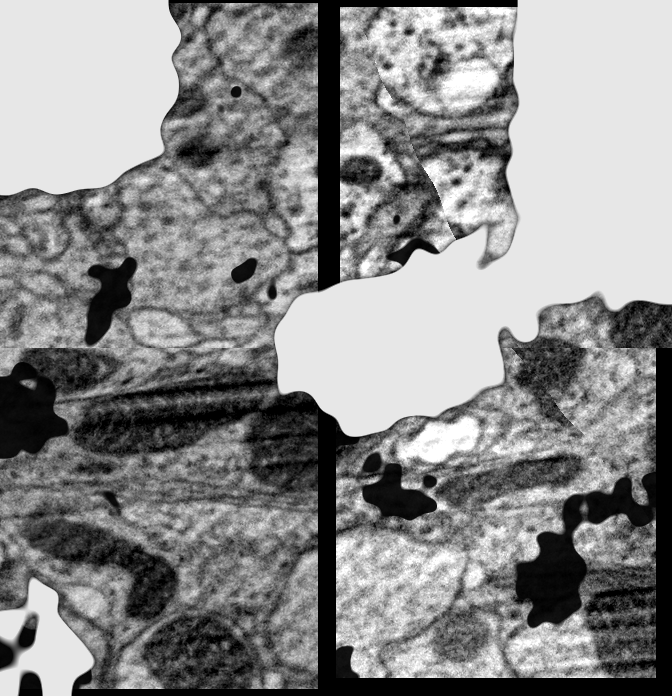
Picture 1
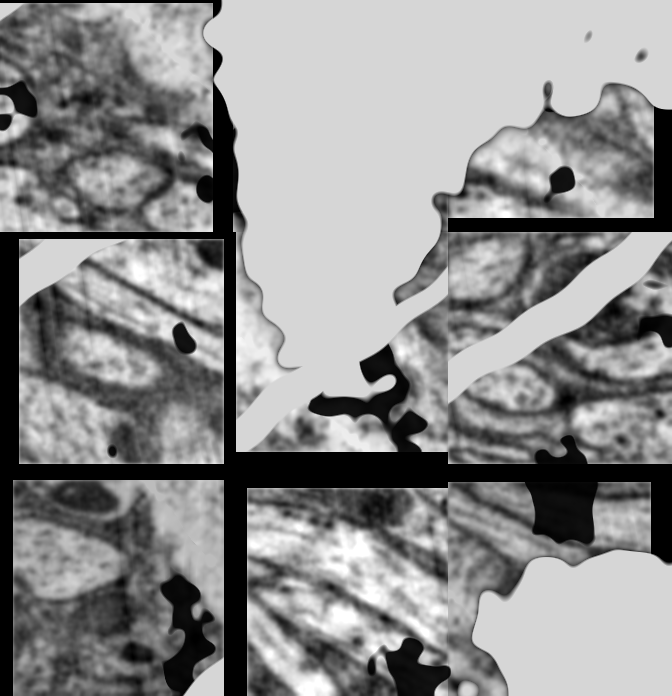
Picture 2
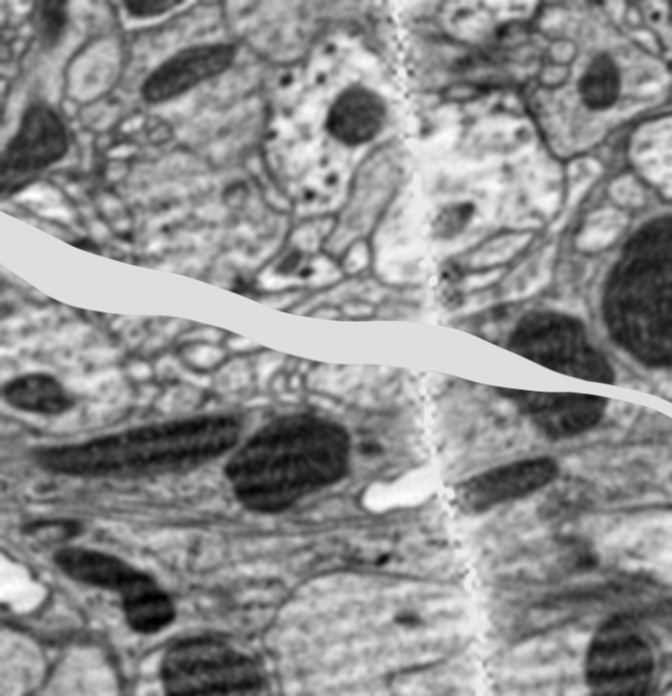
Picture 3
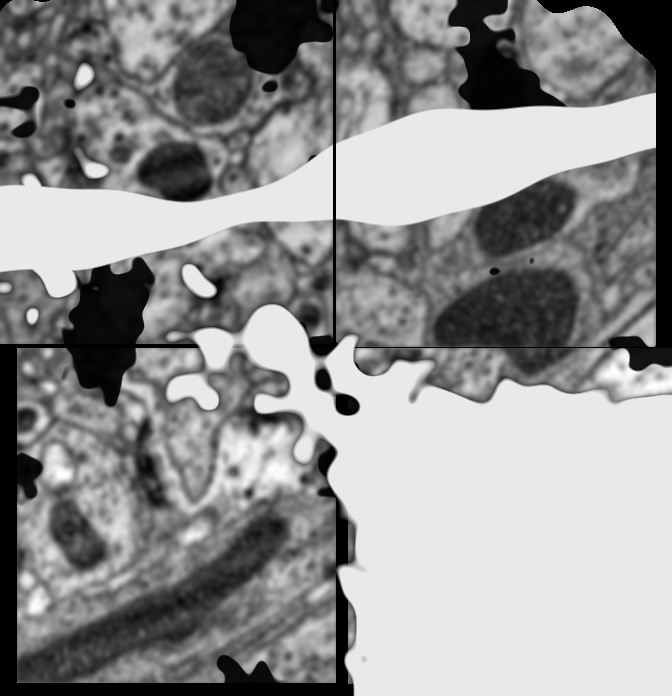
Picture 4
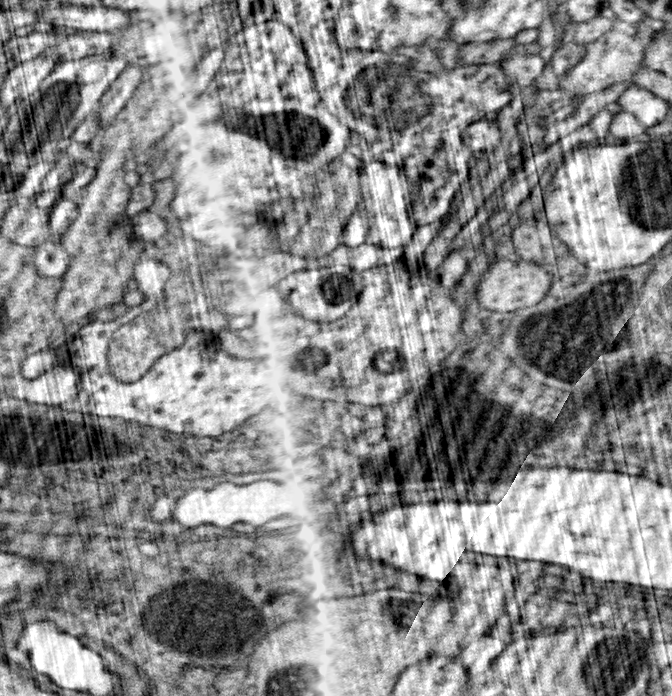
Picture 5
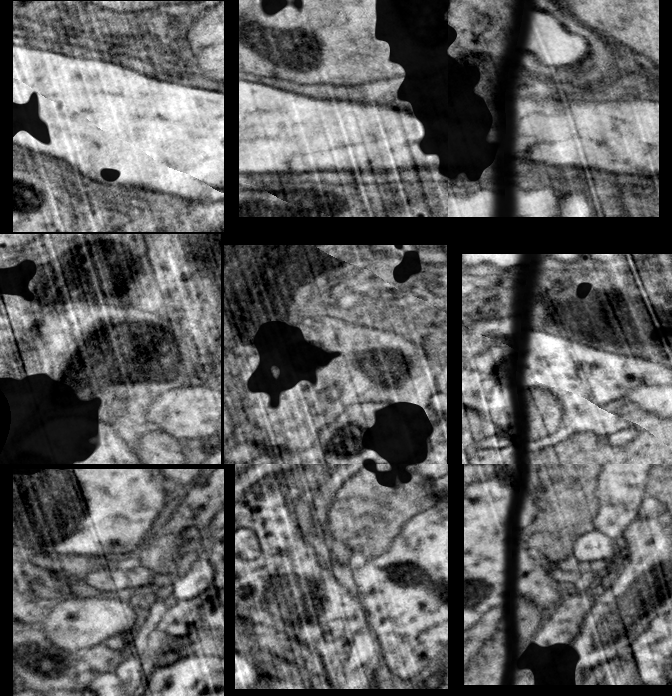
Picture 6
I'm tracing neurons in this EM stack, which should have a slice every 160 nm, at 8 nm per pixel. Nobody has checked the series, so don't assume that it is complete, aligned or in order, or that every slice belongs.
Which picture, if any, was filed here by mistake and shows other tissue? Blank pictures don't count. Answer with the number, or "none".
2

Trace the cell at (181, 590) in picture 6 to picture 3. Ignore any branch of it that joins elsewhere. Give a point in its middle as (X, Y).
(467, 174)

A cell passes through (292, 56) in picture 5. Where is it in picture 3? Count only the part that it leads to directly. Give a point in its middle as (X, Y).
(328, 113)

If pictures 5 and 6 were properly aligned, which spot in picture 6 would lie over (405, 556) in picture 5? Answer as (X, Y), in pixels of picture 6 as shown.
(283, 117)

